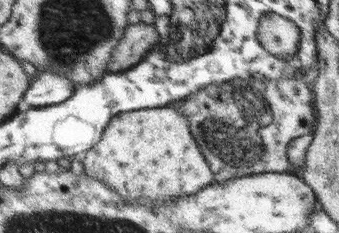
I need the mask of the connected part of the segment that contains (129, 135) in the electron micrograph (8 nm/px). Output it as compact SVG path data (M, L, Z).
M176 105L117 115L101 143L82 157L90 176L106 180L124 201L176 201L217 181L211 163L192 133L191 119Z

